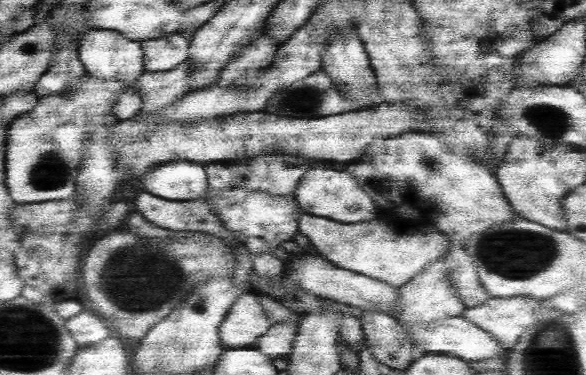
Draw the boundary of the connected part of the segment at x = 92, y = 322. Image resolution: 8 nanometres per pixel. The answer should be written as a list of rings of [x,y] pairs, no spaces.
[[[81,312],[79,316],[73,316],[67,320],[67,330],[73,334],[77,344],[81,348],[85,346],[95,346],[111,336],[115,336],[115,330],[109,330],[111,326],[107,320],[101,320],[93,312]]]

